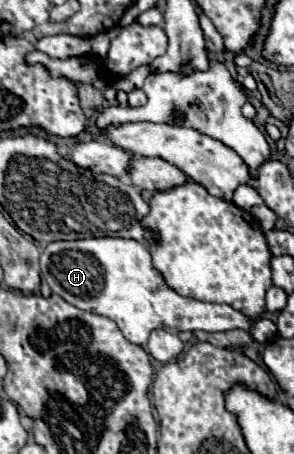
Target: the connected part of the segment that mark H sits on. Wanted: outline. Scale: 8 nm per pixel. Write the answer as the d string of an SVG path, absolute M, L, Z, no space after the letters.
M87 238L73 242L51 242L41 254L41 274L49 288L69 304L111 318L131 344L147 346L147 338L153 330L163 328L169 332L179 330L205 330L225 332L245 328L261 344L271 342L277 336L277 326L271 320L251 322L247 316L231 308L229 304L209 304L193 298L179 296L167 288L165 280L151 264L147 244L125 238Z

